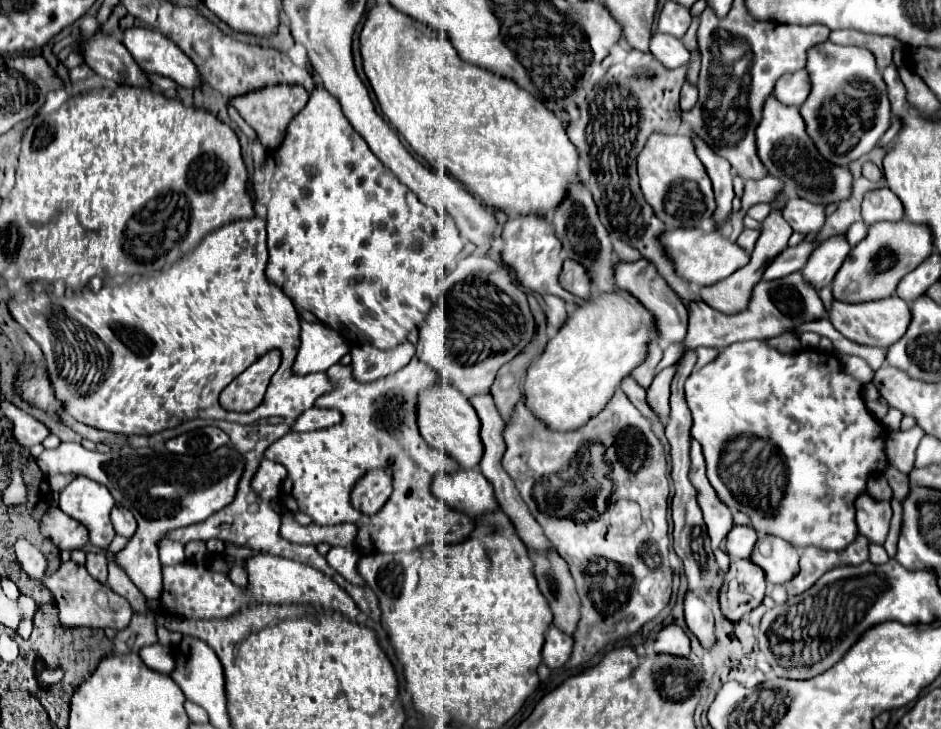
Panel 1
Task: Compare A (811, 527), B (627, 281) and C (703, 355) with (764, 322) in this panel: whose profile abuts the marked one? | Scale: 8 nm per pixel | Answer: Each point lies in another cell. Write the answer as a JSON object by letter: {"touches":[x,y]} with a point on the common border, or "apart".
{"A":{"touches":[741,341]},"B":{"touches":[687,322]},"C":{"touches":[709,346]}}

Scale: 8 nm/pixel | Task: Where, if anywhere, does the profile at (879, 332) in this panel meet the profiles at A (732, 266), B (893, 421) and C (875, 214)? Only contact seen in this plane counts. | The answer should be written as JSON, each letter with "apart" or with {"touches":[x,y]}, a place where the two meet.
{"A":"apart","B":"apart","C":"apart"}

